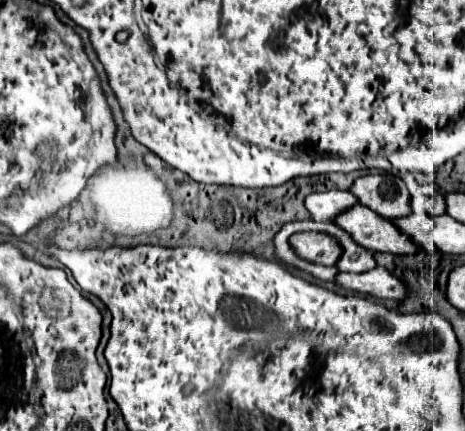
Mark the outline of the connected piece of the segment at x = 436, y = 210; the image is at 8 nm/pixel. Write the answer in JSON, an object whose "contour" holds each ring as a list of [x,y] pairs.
{"contour":[[[438,194],[434,198],[428,198],[428,214],[444,214],[444,210],[446,210],[444,194]]]}

